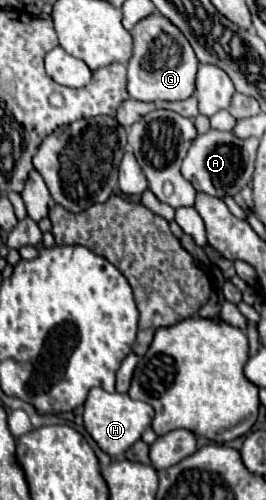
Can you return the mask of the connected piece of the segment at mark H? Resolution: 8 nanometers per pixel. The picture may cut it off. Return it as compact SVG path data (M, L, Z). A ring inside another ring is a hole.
M93 387L85 399L83 423L93 441L111 457L123 457L123 453L141 439L141 433L151 425L153 407L145 401L135 401L127 393L107 393L99 387Z

